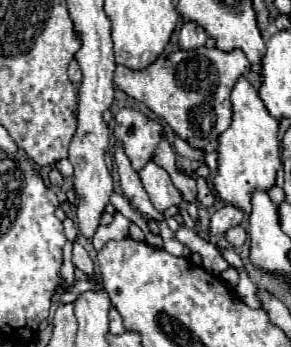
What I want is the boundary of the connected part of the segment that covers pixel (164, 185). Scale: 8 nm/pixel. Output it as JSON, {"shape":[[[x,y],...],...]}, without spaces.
{"shape":[[[149,162],[143,170],[139,170],[139,176],[141,176],[141,182],[153,202],[153,206],[163,212],[171,206],[183,206],[185,204],[185,210],[191,214],[193,220],[197,220],[197,204],[195,202],[187,202],[181,192],[173,186],[169,174],[155,162]]]}

